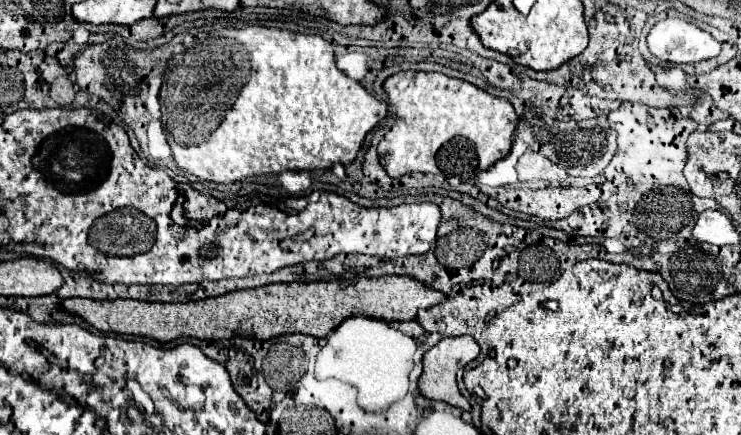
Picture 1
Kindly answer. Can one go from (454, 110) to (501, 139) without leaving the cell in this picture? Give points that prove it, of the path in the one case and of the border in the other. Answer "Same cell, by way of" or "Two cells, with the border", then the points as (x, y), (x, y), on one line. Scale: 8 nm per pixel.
Same cell, by way of (475, 127)

